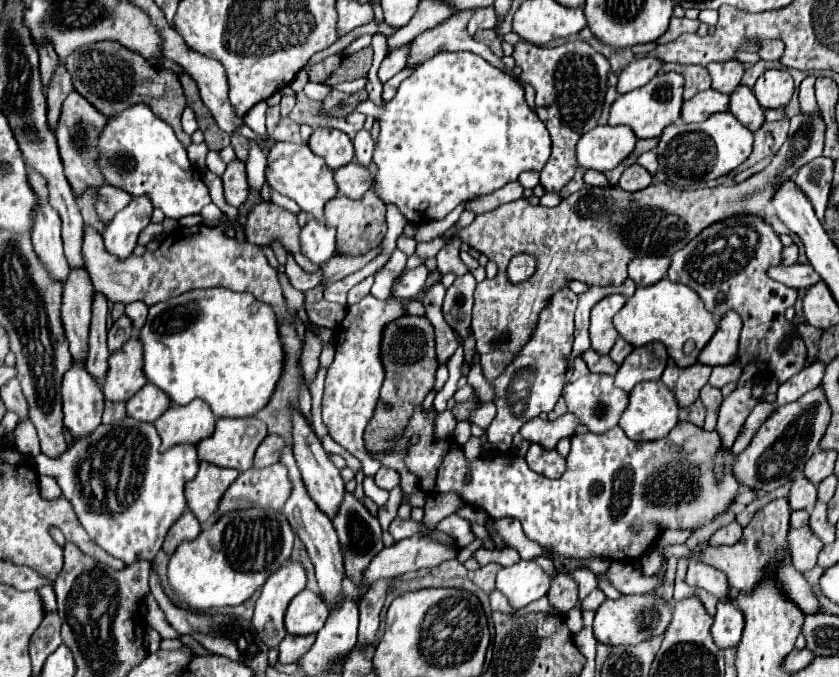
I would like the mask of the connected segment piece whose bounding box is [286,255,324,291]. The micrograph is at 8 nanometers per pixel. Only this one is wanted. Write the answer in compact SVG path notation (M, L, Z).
M288 255L288 263L286 263L286 275L292 283L292 287L300 289L300 291L308 291L308 289L314 289L322 283L324 275L322 275L322 269L318 269L316 273L304 273L304 269L300 269L296 265L296 261Z

